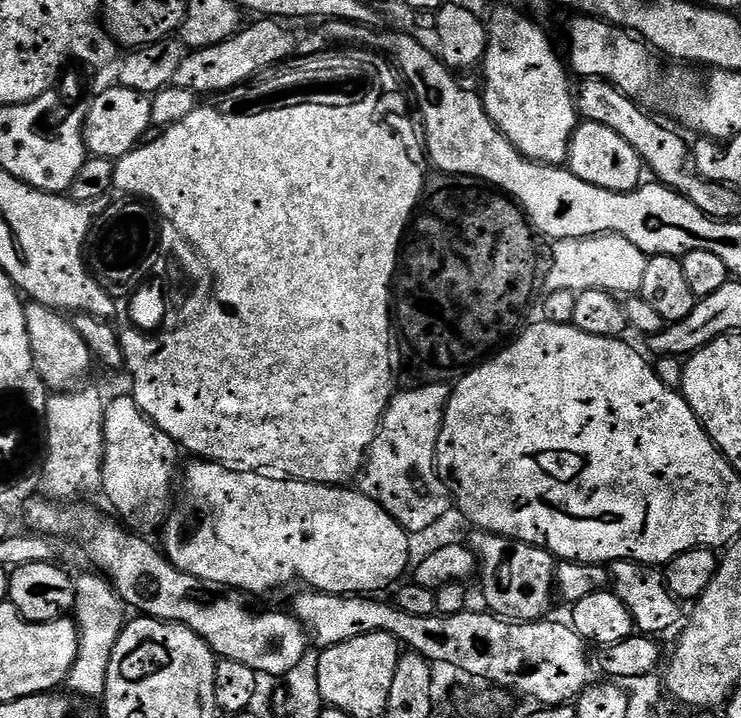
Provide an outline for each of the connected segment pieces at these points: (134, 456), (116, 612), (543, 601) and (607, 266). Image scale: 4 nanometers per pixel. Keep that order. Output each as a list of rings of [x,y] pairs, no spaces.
[[[124,392],[105,405],[104,458],[101,491],[116,510],[115,515],[137,535],[152,536],[163,527],[170,508],[170,490],[178,476],[182,452],[178,444]]]
[[[103,574],[97,576],[79,576],[76,581],[76,606],[74,619],[80,629],[80,645],[78,658],[72,667],[66,684],[73,693],[89,698],[100,698],[104,695],[106,674],[110,666],[110,654],[114,654],[114,646],[120,637],[120,631],[126,623],[126,605],[124,599],[116,593],[111,580]]]
[[[473,531],[470,547],[478,561],[479,587],[483,589],[487,611],[505,619],[523,622],[542,620],[549,615],[554,601],[556,565],[552,553],[521,540],[495,536],[493,532]]]
[[[616,232],[557,240],[551,245],[550,255],[552,265],[542,281],[545,293],[554,290],[570,290],[574,293],[606,290],[624,298],[635,297],[642,290],[642,277],[646,274],[649,257],[648,253],[638,250],[634,242],[622,238]]]

